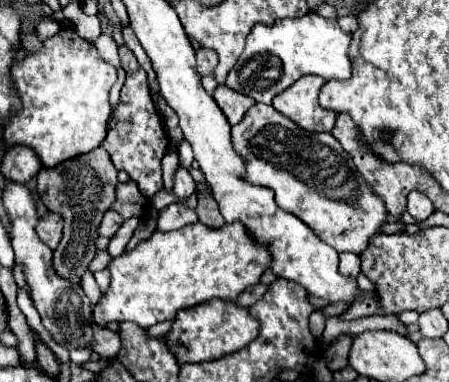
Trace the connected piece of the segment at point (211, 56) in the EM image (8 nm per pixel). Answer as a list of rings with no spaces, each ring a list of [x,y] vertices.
[[[201,47],[195,51],[195,57],[197,57],[197,71],[201,77],[207,77],[207,75],[215,75],[215,67],[219,63],[219,57],[215,51],[207,49],[207,47]]]

